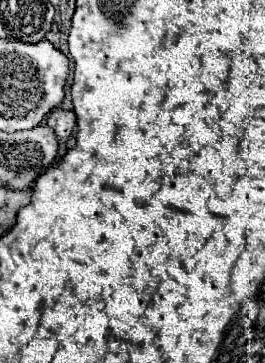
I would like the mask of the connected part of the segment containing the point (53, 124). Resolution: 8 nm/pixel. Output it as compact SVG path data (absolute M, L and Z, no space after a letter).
M56 108L48 116L48 122L46 124L54 130L54 134L58 138L58 144L60 144L58 154L56 154L56 164L58 164L62 160L62 156L66 154L66 150L68 150L66 148L66 140L70 138L70 134L72 134L72 130L76 126L76 114L74 112L68 112L68 110L62 110L62 108Z

